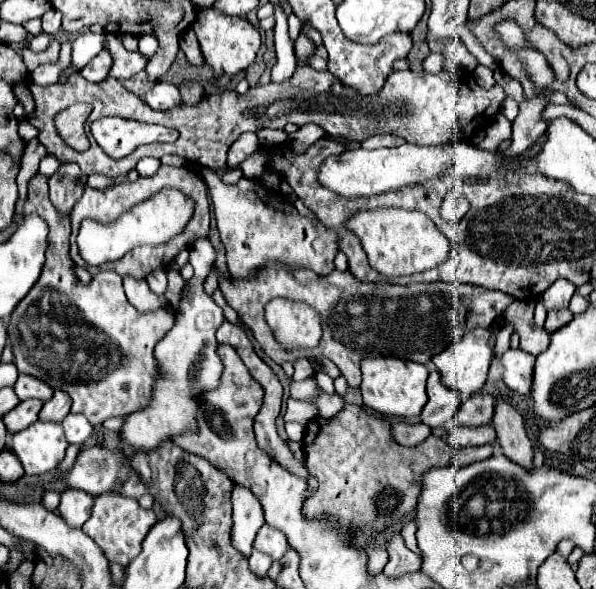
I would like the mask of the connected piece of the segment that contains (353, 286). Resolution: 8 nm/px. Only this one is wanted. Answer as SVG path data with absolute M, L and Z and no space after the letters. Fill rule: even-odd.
M277 263L273 267L265 267L265 271L257 271L257 275L251 281L235 281L235 279L219 277L219 289L223 291L227 303L239 313L243 325L247 325L253 331L253 335L255 335L257 343L261 345L261 349L265 351L265 355L271 357L277 365L281 365L285 361L295 363L297 359L327 357L329 361L333 361L339 367L339 371L347 379L349 387L359 387L359 383L361 383L359 365L365 357L397 357L397 359L427 365L433 355L441 353L451 343L453 333L457 333L457 329L463 335L463 333L475 329L477 325L491 327L495 317L499 317L499 313L511 301L515 301L511 295L503 295L501 291L485 291L481 287L461 285L461 283L411 283L405 287L391 285L391 283L363 283L363 281L353 279L353 275L349 271L341 273L335 269L333 273L321 277L321 275L317 275L313 271L305 271L305 269L289 271L287 267L281 267ZM275 297L287 297L291 301L307 303L321 315L323 337L315 349L287 353L287 351L281 351L281 346L273 339L273 335L267 333L265 305Z

